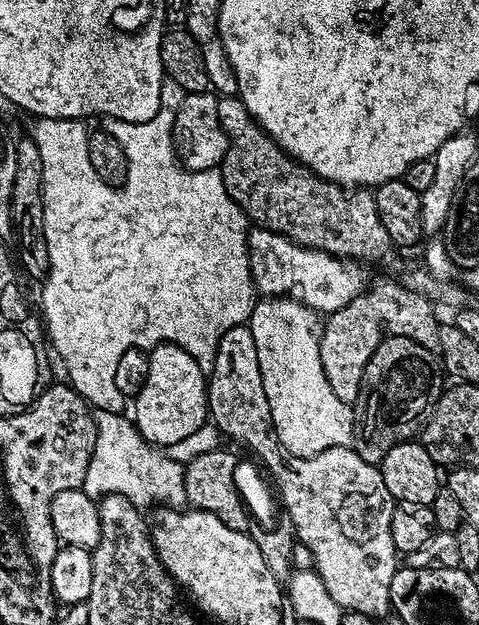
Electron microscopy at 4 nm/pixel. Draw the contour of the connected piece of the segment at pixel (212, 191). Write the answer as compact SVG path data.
M165 77L164 83L162 84L162 96L160 97L160 107L158 108L158 112L154 116L154 120L146 120L145 122L133 122L131 126L116 126L116 139L118 140L118 144L122 144L122 148L126 152L126 160L128 161L128 170L136 170L136 172L128 172L128 174L136 174L136 184L132 184L132 186L140 186L138 182L140 182L140 178L138 178L138 170L140 170L140 166L142 166L142 174L148 174L148 190L144 190L144 194L126 194L126 204L122 204L122 206L126 206L128 208L128 212L118 212L118 210L104 210L104 208L110 208L110 206L104 206L104 200L100 200L100 196L96 198L96 202L94 202L94 192L86 192L86 188L98 188L98 192L102 192L100 190L100 182L98 184L90 184L90 174L66 174L66 144L52 144L52 138L42 138L42 116L37 117L35 121L31 123L30 126L30 137L38 144L38 148L42 152L42 180L44 181L44 211L42 212L42 220L44 221L44 239L46 240L46 248L50 252L50 268L48 269L47 278L43 279L42 286L44 286L44 291L40 294L40 306L44 309L44 314L42 313L42 322L46 327L46 334L48 330L48 338L52 341L52 346L56 349L56 354L58 357L64 361L64 366L68 369L68 378L66 378L67 385L71 386L72 389L78 391L80 395L84 398L84 401L88 403L89 406L93 406L94 403L100 402L100 408L104 406L104 366L112 366L112 362L118 362L118 360L122 360L122 352L126 352L130 349L138 349L145 352L148 352L152 349L152 347L157 346L163 342L172 342L182 349L186 350L186 352L190 353L193 358L196 360L197 364L201 366L201 368L208 372L212 369L215 360L215 354L217 352L217 347L219 346L219 340L222 335L225 334L226 331L230 330L230 328L234 327L237 324L247 323L250 319L249 316L252 313L252 320L250 320L250 327L254 336L254 343L257 344L258 348L258 364L261 365L262 372L262 381L263 387L266 388L266 398L270 404L270 412L273 413L273 423L276 425L276 431L278 432L278 440L287 448L289 454L294 455L295 458L309 458L310 456L314 456L318 452L326 452L326 448L334 448L335 446L352 446L354 439L358 434L358 426L354 421L354 410L348 402L343 402L342 400L338 400L338 396L334 392L334 388L330 388L330 380L326 380L326 372L324 371L324 365L322 364L322 356L320 355L320 336L319 333L322 329L322 318L321 315L316 311L311 310L309 306L306 304L302 304L296 298L290 297L282 297L282 298L274 298L271 296L261 297L259 300L260 303L254 307L254 298L258 296L258 291L256 286L253 284L253 276L250 270L249 264L249 248L248 248L248 231L250 229L250 223L248 218L244 214L244 210L237 204L237 202L226 192L226 184L222 180L222 176L220 175L219 169L215 169L212 171L212 182L192 182L192 178L188 178L188 169L186 169L183 164L180 163L179 158L176 156L176 145L172 142L172 129L174 128L174 120L176 119L176 113L178 112L178 108L182 104L182 100L184 99L186 91L183 90L180 85L177 84L175 80L170 80Z

